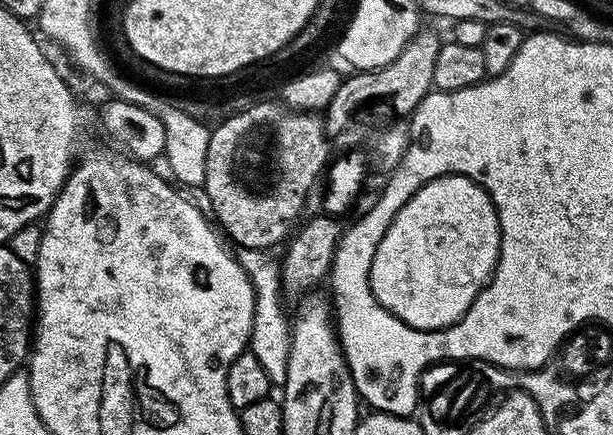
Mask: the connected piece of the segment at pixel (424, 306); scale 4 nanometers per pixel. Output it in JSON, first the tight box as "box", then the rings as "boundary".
{"box":[370,173,500,329],"boundary":[[[450,173],[447,177],[439,177],[430,183],[426,183],[421,189],[405,203],[398,215],[390,223],[386,235],[382,235],[382,243],[378,243],[378,251],[374,251],[374,263],[370,267],[370,287],[382,303],[398,319],[402,319],[410,327],[415,329],[444,329],[448,325],[453,325],[456,321],[462,319],[462,315],[474,303],[474,299],[484,290],[488,280],[491,279],[492,273],[496,270],[496,261],[500,258],[500,224],[494,203],[490,195],[476,181],[470,180],[469,177],[463,177],[457,173]]]}

